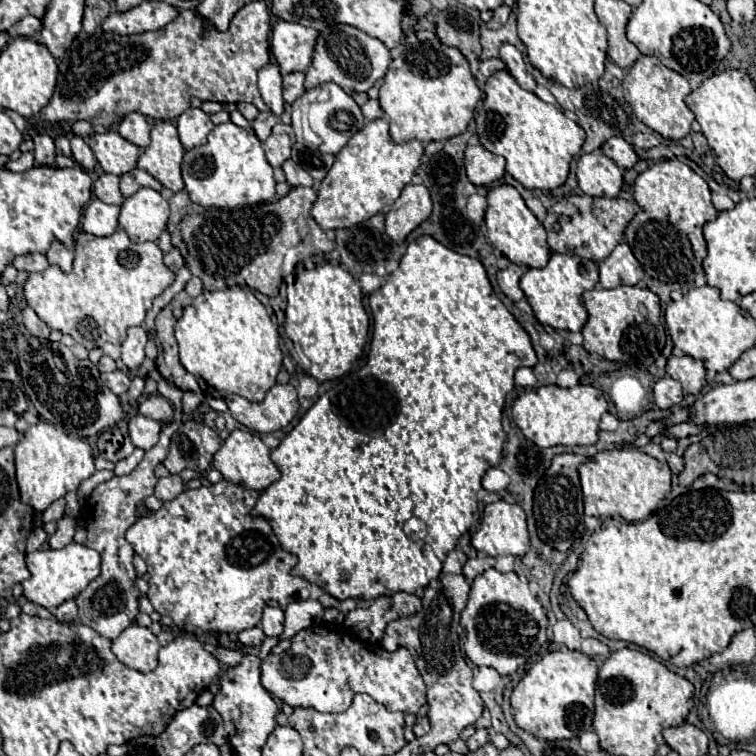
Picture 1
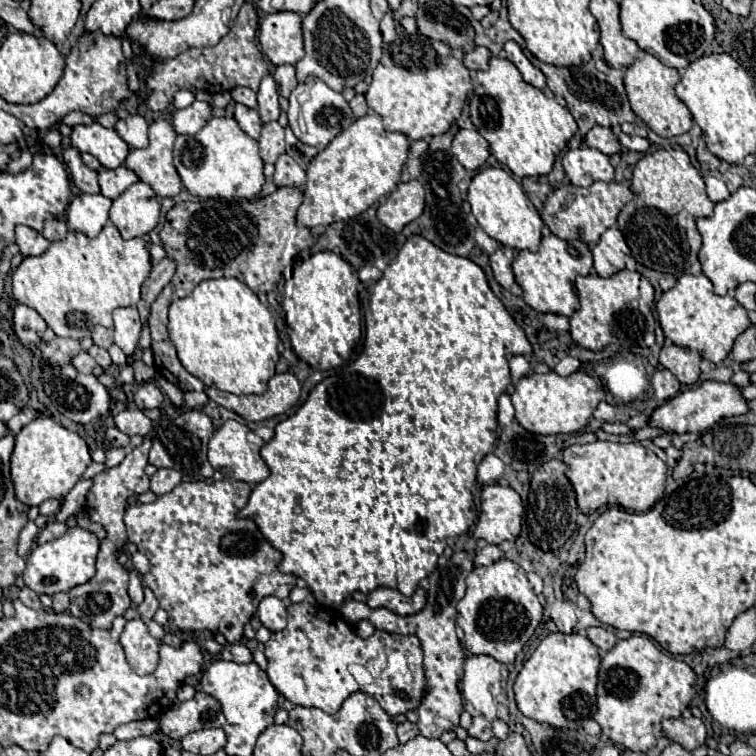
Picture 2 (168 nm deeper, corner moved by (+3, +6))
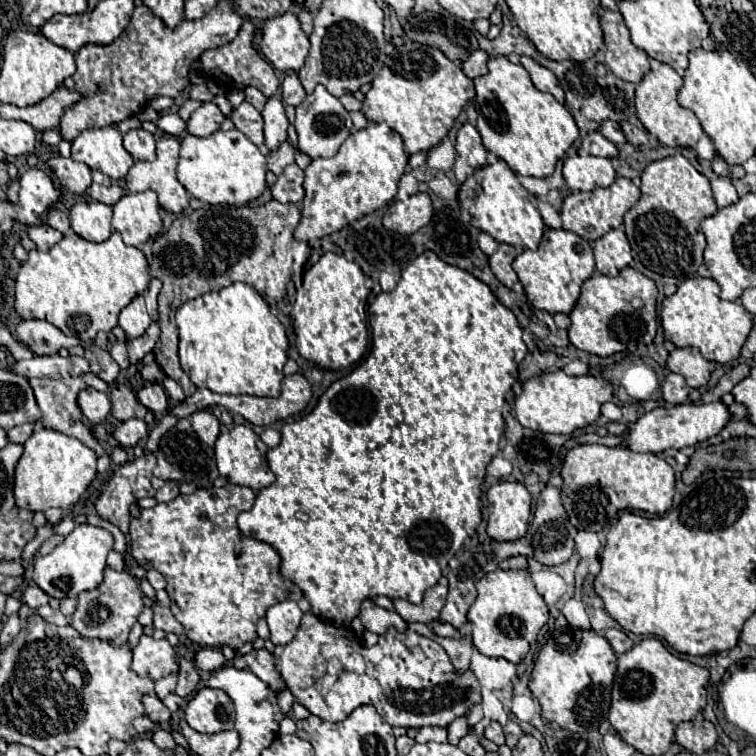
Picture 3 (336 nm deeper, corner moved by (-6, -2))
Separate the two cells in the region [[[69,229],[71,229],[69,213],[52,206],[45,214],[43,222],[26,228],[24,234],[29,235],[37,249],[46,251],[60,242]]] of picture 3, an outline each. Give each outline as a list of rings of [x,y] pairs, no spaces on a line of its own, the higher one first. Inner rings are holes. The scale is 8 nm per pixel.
[[[54,206],[48,209],[43,222],[51,226],[51,228],[56,228],[59,232],[63,233],[63,235],[71,229],[69,213],[66,213],[63,209],[57,209]]]
[[[42,222],[38,225],[33,225],[26,228],[24,234],[29,235],[29,238],[35,242],[37,249],[46,251],[50,250],[54,244],[63,239],[63,233],[56,228],[51,228],[47,223]]]

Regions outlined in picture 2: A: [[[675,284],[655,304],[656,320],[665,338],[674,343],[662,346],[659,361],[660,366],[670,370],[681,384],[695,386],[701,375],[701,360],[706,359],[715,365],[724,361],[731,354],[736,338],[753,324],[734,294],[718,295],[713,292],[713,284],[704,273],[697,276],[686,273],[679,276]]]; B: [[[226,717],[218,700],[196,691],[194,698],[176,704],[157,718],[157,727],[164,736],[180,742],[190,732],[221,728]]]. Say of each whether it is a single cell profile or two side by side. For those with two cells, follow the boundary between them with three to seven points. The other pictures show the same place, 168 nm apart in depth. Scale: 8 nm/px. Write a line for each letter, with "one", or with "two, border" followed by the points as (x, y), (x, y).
A: two, border (674, 344), (694, 349), (703, 358)
B: one

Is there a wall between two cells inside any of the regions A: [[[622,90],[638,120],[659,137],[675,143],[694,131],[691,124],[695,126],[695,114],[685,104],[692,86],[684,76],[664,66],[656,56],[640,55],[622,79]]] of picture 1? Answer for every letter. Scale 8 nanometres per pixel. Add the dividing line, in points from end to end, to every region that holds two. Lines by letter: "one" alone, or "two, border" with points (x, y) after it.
A: one

